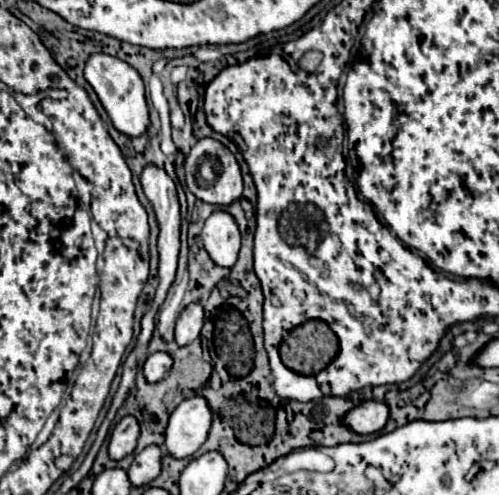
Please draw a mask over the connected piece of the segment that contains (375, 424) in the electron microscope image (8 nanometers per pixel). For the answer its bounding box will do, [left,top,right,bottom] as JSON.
[345,401,389,435]

